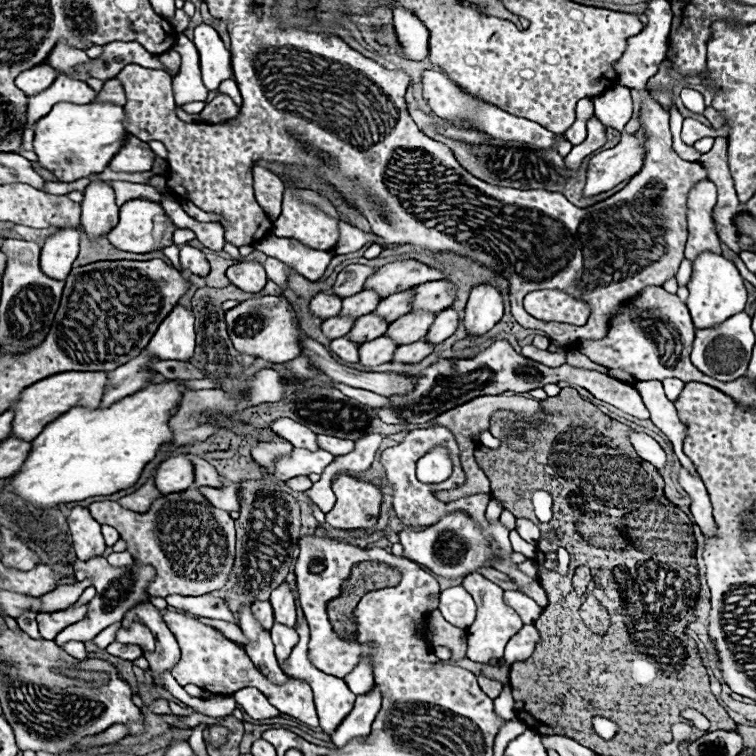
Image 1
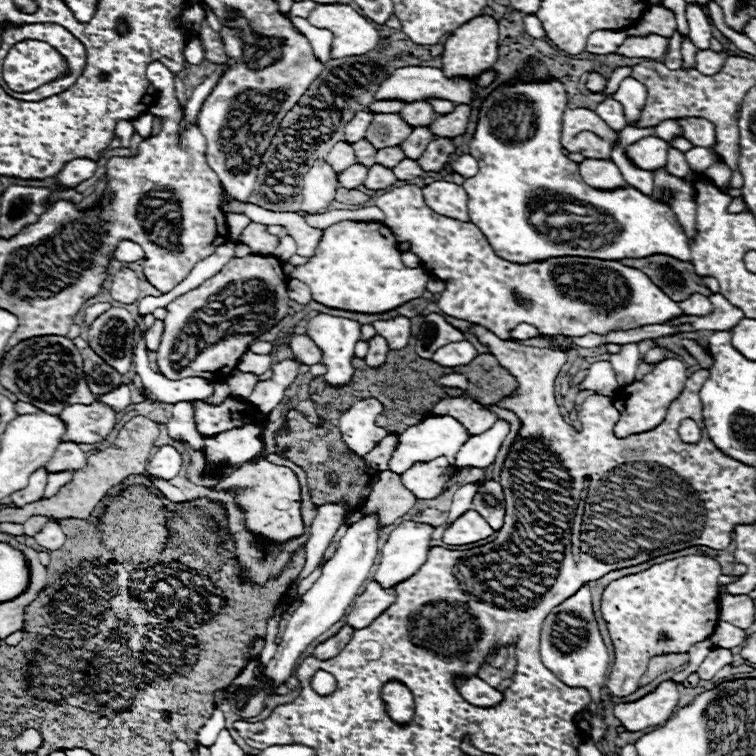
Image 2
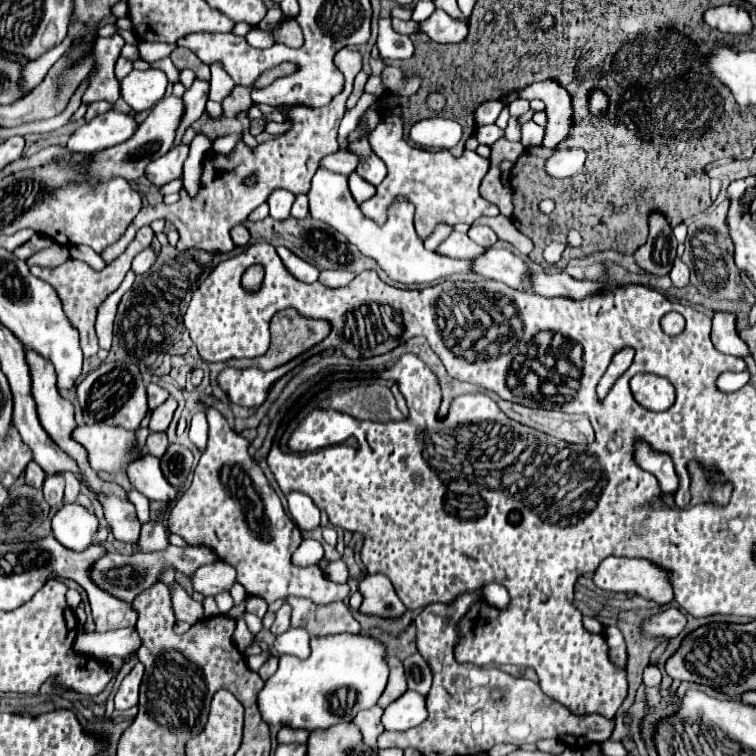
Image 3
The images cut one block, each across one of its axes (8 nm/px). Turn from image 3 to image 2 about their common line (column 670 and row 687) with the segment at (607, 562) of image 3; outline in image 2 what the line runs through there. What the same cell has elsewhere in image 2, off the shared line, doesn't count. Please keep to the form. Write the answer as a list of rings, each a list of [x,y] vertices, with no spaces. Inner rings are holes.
[[[584,584],[574,596],[564,600],[560,606],[552,610],[552,614],[544,620],[544,630],[542,630],[542,640],[540,640],[540,654],[544,666],[554,672],[566,686],[586,686],[592,692],[592,700],[600,700],[606,674],[608,674],[608,650],[604,646],[604,640],[600,636],[598,624],[594,620],[592,612],[592,592],[590,586]],[[560,612],[572,614],[572,624],[570,618],[562,620]]]

